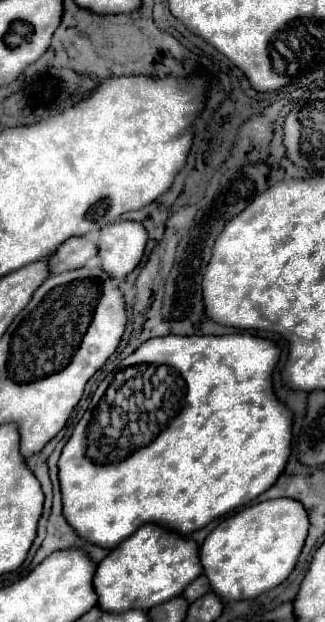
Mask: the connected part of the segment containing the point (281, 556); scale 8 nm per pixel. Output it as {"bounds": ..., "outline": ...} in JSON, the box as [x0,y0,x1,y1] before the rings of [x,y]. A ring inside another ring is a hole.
{"bounds":[200,499,308,603],"outline":[[[272,499],[272,501],[262,501],[250,507],[244,507],[236,511],[234,515],[226,517],[204,541],[200,547],[200,565],[204,569],[204,575],[210,581],[212,593],[216,593],[224,603],[230,601],[246,601],[254,599],[274,587],[278,587],[294,569],[296,559],[302,551],[302,545],[308,535],[308,513],[298,501],[288,501],[288,499]]]}

